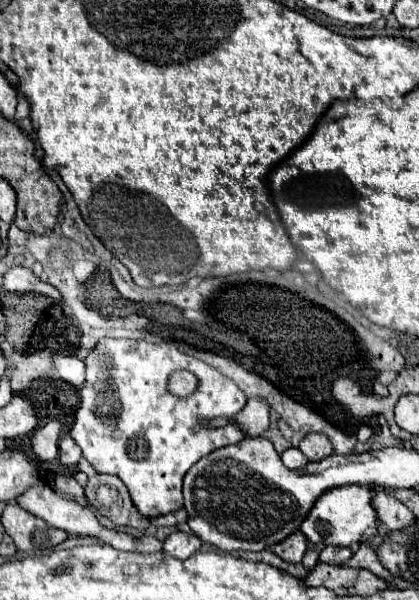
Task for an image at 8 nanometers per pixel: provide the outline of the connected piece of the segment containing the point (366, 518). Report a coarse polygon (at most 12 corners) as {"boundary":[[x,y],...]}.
{"boundary":[[326,490],[300,530],[312,544],[350,546],[376,534],[372,490]]}

